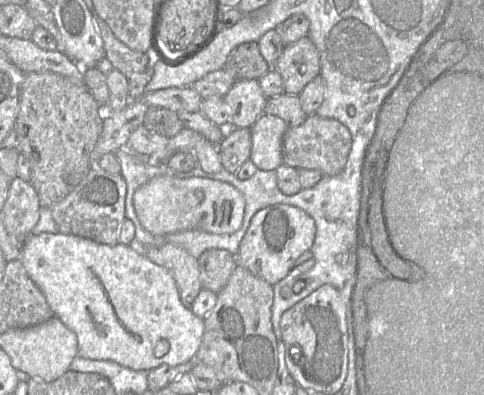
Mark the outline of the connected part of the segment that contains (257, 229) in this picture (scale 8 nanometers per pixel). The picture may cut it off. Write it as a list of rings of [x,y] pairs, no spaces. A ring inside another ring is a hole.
[[[287,204],[265,207],[250,221],[236,255],[237,265],[273,286],[287,276],[300,255],[311,249],[315,234],[313,218],[302,209]]]

